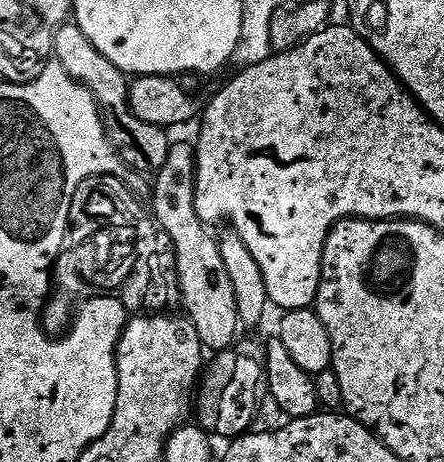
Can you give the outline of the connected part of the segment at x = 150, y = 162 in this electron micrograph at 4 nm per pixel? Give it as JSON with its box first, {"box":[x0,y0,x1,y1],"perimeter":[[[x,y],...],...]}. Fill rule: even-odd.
{"box":[52,23,172,175],"perimeter":[[[67,23],[60,27],[60,31],[56,31],[52,57],[71,79],[86,87],[98,101],[107,137],[127,169],[135,174],[157,175],[168,160],[172,137],[167,130],[136,119],[136,115],[130,109],[127,74],[116,68],[104,55],[100,55],[100,51],[96,51],[96,47],[82,34],[77,23]]]}

